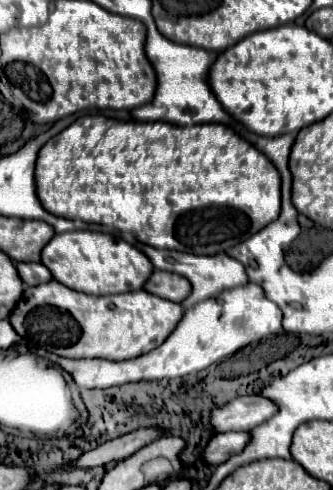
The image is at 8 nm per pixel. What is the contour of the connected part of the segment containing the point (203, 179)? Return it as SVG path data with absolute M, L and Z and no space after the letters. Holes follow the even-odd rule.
M89 114L89 140L95 140L95 142L87 142L87 116L79 116L71 126L67 126L63 132L53 136L39 150L37 162L35 162L35 194L41 206L47 208L49 214L109 226L109 228L129 234L137 242L151 244L153 248L171 248L171 250L191 252L191 254L223 252L239 244L239 240L247 240L247 236L253 236L255 232L259 232L259 228L267 226L271 220L275 220L275 216L279 216L279 204L281 204L279 172L275 172L275 166L271 164L271 160L267 160L267 156L263 156L263 152L259 152L247 140L237 136L229 126L223 126L223 124L173 126L167 122L119 122L119 120L99 116L99 114ZM101 150L167 150L167 152L101 152Z

